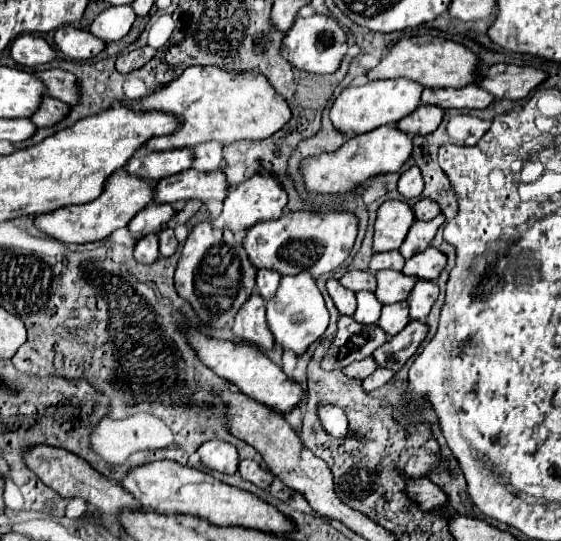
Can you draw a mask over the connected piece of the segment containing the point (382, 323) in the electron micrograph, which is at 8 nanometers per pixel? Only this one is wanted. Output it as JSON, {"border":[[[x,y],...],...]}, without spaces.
{"border":[[[401,301],[399,305],[385,305],[381,319],[379,319],[379,327],[383,327],[383,331],[387,335],[397,335],[405,325],[407,325],[407,301]]]}

